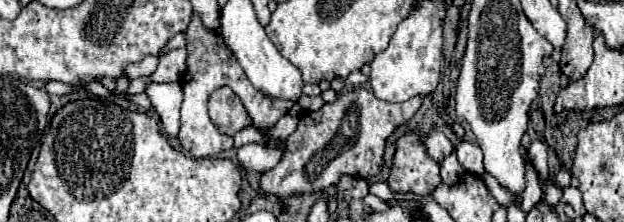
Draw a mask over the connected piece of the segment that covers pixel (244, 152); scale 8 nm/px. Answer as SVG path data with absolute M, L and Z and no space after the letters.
M247 144L237 150L237 160L247 170L267 172L281 160L281 152L279 148L273 148L267 144Z

